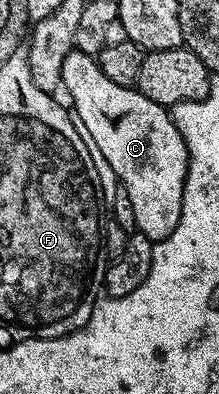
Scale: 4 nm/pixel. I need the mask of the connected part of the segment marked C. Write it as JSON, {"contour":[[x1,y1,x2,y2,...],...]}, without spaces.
{"contour":[[72,50,61,66,62,91,71,99,70,107,80,116,97,142,98,149,112,167,118,183,129,190,133,201,135,227,145,238,158,242,169,238,181,222,181,202,187,177,187,147,170,111,157,102,149,102,136,87,117,86,101,74,96,57]]}

